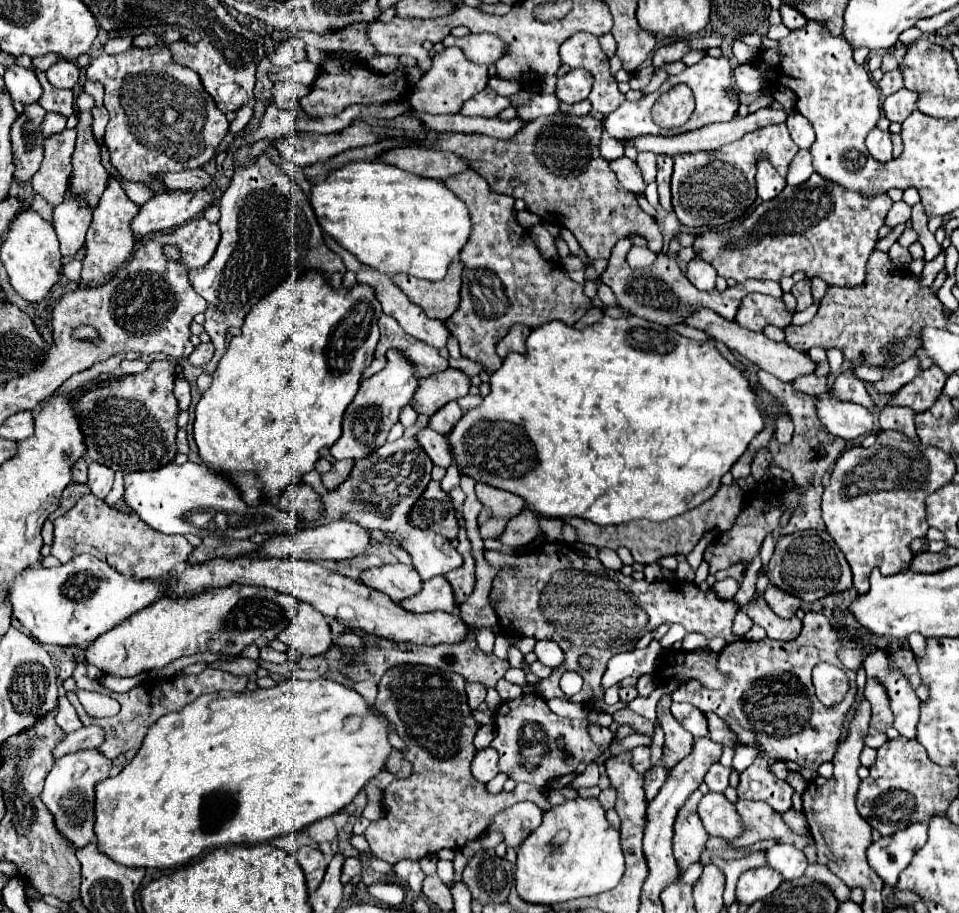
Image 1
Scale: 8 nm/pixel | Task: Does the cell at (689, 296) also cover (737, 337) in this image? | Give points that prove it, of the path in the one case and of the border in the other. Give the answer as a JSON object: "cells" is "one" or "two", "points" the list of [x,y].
{"cells":"two","points":[[685,323],[688,317],[692,317],[700,309],[711,309],[714,313],[718,314],[718,317],[735,321]]}

